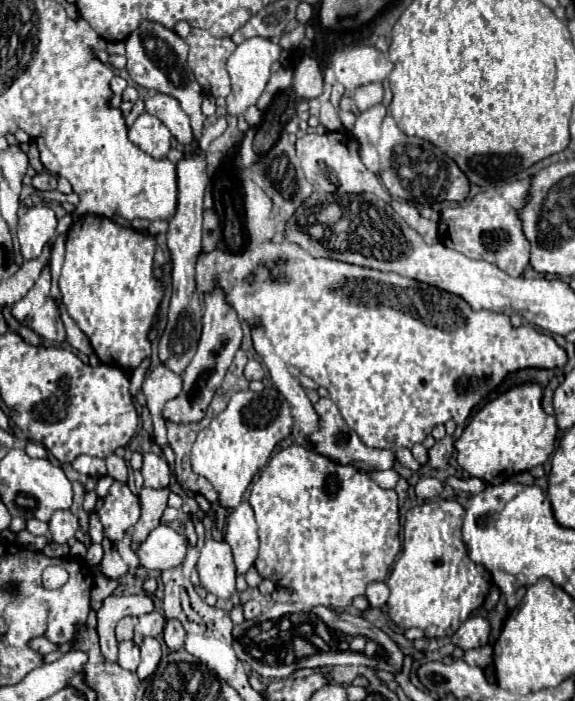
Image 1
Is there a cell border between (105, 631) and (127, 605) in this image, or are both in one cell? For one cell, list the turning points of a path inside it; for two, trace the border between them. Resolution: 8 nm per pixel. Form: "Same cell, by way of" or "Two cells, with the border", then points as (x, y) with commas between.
Same cell, by way of (110, 615)

